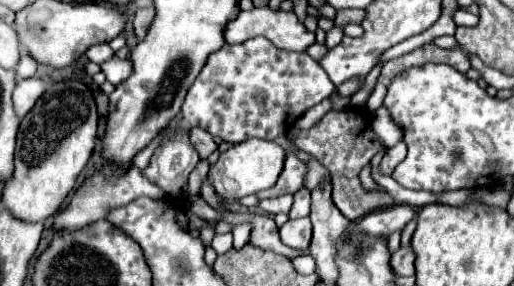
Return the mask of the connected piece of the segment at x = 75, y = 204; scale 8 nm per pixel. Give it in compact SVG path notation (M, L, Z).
M131 166L123 176L119 178L113 178L113 180L105 180L103 176L95 174L91 176L89 180L85 180L85 184L75 192L71 204L57 214L55 218L55 230L77 230L77 228L83 228L85 224L89 222L95 222L95 220L103 220L107 216L107 210L109 208L115 208L115 206L123 206L139 196L151 196L151 198L161 198L165 192L159 190L159 186L151 184L145 176L141 176L139 168Z

